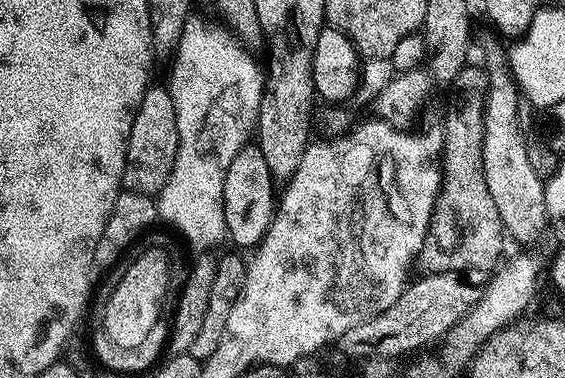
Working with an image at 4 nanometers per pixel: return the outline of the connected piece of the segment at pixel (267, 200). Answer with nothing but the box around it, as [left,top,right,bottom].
[224,145,276,248]

